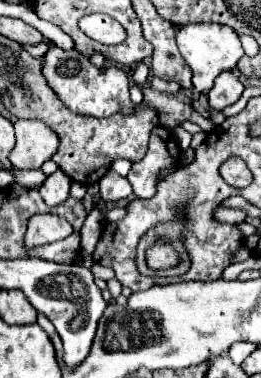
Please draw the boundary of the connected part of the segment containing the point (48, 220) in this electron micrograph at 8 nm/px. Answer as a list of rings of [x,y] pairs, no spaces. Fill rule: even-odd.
[[[40,214],[40,216],[32,216],[28,222],[28,230],[24,236],[24,246],[28,248],[36,248],[36,246],[44,246],[48,242],[56,242],[56,240],[64,240],[72,234],[72,226],[62,220],[60,216],[54,214]]]

